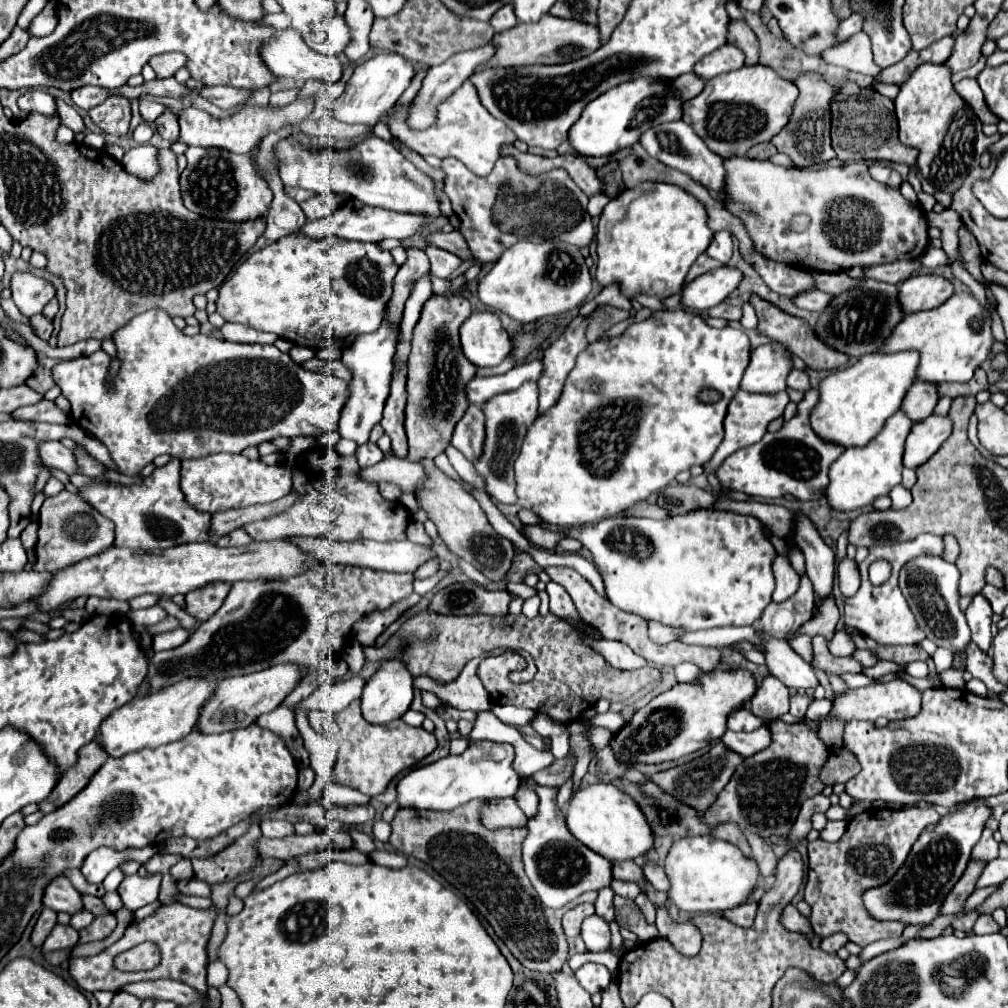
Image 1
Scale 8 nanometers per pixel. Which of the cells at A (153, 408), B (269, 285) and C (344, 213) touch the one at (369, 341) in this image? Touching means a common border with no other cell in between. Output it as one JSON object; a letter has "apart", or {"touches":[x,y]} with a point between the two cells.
{"A":{"touches":[346,397]},"B":{"touches":[365,333]},"C":"apart"}

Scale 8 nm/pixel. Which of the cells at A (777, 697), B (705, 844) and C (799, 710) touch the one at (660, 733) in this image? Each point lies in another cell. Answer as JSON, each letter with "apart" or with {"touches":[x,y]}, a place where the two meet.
{"A":{"touches":[752,695]},"B":"apart","C":"apart"}

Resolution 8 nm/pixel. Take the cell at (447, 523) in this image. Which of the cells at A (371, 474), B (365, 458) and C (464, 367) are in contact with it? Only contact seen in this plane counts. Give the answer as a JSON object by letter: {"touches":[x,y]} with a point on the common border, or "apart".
{"A":{"touches":[425,480]},"B":"apart","C":{"touches":[427,459]}}

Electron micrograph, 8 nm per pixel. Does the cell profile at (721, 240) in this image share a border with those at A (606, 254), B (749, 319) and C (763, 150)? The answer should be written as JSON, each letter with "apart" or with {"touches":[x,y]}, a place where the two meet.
{"A":{"touches":[709,242]},"B":"apart","C":"apart"}

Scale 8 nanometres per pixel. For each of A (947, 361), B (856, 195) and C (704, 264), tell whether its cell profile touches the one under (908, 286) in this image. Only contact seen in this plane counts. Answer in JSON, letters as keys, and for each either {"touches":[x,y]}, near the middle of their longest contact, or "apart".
{"A":{"touches":[929,309]},"B":"apart","C":"apart"}

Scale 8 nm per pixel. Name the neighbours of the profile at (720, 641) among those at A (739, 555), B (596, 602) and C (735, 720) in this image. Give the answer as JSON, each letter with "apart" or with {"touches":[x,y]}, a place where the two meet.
{"A":{"touches":[720,626]},"B":{"touches":[697,644]},"C":"apart"}

